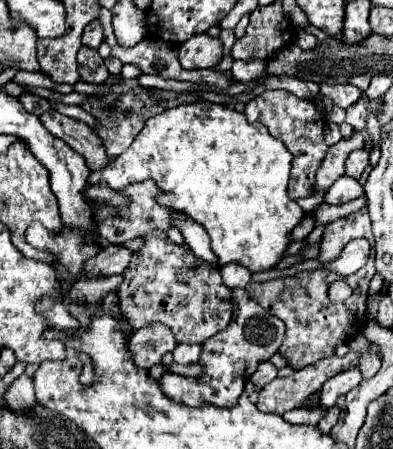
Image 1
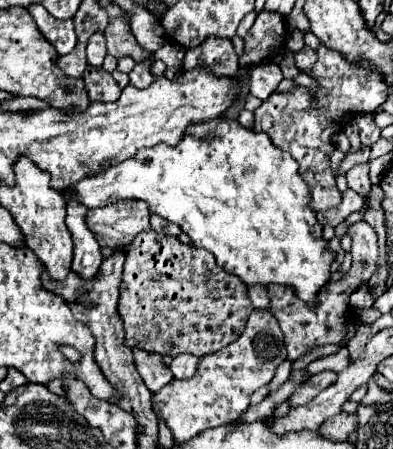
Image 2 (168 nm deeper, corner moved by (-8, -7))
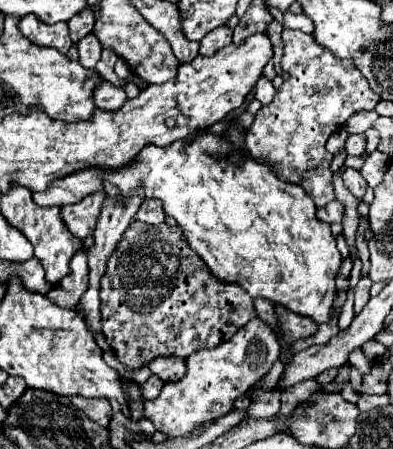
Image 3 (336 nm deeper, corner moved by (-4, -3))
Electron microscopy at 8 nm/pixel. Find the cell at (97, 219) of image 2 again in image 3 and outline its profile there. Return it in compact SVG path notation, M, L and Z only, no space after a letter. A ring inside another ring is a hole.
M98 191L98 193L84 197L84 201L80 201L80 203L62 207L62 219L68 225L72 235L76 235L78 239L86 239L94 233L96 221L102 213L104 199L106 199L106 193Z

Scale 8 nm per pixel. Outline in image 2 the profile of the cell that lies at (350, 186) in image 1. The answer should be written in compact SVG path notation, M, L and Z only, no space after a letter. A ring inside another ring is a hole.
M344 191L342 193L342 203L334 209L334 211L328 211L328 213L318 213L318 221L324 225L332 225L336 227L338 223L342 223L350 213L354 211L360 211L364 207L364 199L360 195L356 195L356 191ZM328 217L328 219L326 219Z

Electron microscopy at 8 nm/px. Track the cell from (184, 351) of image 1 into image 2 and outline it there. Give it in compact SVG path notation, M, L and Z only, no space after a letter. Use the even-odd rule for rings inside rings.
M184 353L184 355L174 357L172 363L170 363L168 367L170 367L174 379L190 379L190 377L194 375L194 371L196 371L198 361L200 361L200 359L198 359L196 355L188 355L188 353Z

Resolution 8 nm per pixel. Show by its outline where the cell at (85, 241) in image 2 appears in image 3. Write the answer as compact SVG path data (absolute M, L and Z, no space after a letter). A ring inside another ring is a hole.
M80 247L80 251L76 251L76 255L70 261L70 277L72 281L60 281L46 297L60 305L60 307L76 307L80 301L80 295L86 291L88 287L88 249Z

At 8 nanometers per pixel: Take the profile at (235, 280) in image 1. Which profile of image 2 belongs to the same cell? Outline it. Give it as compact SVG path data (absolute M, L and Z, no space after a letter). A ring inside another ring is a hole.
M252 285L248 287L248 297L254 305L254 309L268 309L270 307L270 299L268 299L268 291L262 285Z

